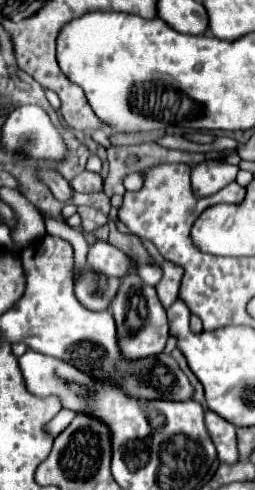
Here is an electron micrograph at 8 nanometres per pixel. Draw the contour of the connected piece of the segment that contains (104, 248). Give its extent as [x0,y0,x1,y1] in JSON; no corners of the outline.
[88,240,128,276]

